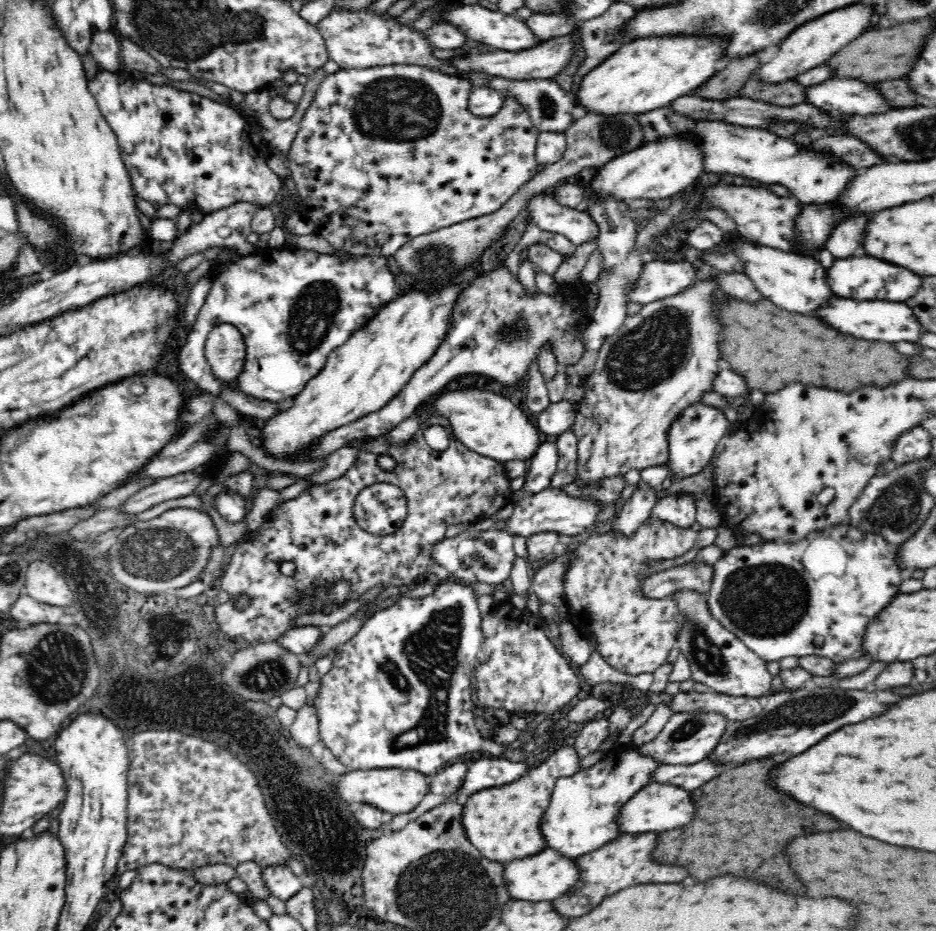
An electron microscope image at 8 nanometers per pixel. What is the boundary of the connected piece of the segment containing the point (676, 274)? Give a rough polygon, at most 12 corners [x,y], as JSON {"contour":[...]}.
{"contour":[[686,259],[645,264],[629,302],[642,305],[695,284]]}

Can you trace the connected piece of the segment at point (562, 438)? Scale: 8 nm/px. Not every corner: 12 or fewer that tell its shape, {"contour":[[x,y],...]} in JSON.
{"contour":[[572,430],[557,435],[559,456],[550,488],[575,482],[578,474],[577,442]]}

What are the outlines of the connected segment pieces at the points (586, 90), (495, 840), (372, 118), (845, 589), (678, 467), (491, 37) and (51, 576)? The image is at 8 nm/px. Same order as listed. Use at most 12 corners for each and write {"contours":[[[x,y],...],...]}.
{"contours":[[[718,36],[629,42],[583,76],[579,105],[641,115],[693,94]],[[572,743],[516,780],[472,794],[470,842],[502,864],[548,846],[558,779],[582,770]],[[340,69],[287,154],[314,234],[389,257],[538,173],[512,97]],[[848,520],[727,550],[712,617],[767,663],[863,650],[907,575]],[[698,403],[669,428],[675,478],[702,472],[730,423]],[[476,4],[449,10],[442,20],[498,50],[541,44],[514,14]],[[46,562],[26,568],[26,590],[38,602],[68,606],[66,580]]]}

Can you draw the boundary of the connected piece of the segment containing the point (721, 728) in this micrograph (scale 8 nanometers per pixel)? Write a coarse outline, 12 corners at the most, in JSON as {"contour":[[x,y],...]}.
{"contour":[[676,712],[638,748],[661,764],[708,759],[729,721]]}

